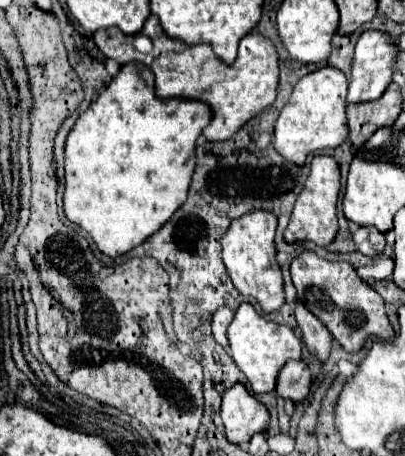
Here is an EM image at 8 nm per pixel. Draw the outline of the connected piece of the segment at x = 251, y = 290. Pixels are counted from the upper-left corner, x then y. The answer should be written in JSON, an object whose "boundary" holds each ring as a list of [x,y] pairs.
{"boundary":[[[251,211],[241,215],[239,219],[233,219],[233,223],[229,225],[227,233],[221,239],[223,263],[235,289],[245,297],[255,297],[265,313],[277,311],[285,303],[283,277],[275,261],[275,245],[273,245],[275,229],[277,229],[277,217],[265,211]]]}

